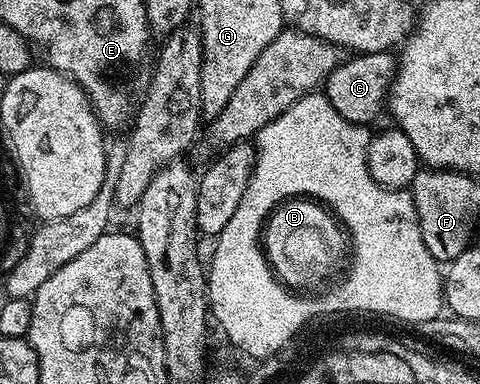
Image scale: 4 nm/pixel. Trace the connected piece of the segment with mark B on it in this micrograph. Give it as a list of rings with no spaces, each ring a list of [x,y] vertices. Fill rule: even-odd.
[[[285,193],[285,197],[277,197],[277,201],[265,209],[265,217],[261,217],[261,225],[257,225],[257,237],[253,237],[253,249],[257,249],[257,257],[261,257],[265,273],[269,273],[269,281],[273,281],[285,297],[293,297],[293,301],[325,301],[325,297],[341,293],[352,278],[353,268],[359,264],[355,244],[355,229],[346,221],[342,209],[325,203],[321,193]]]

